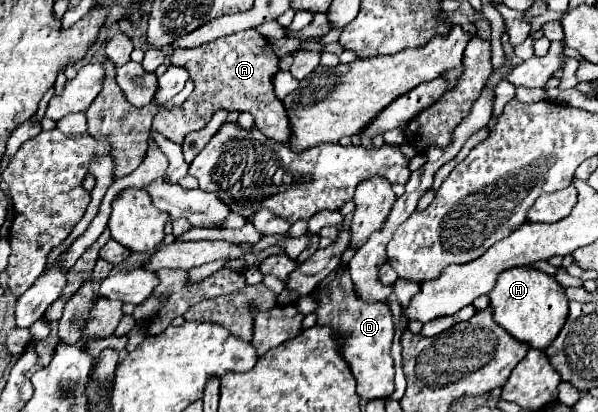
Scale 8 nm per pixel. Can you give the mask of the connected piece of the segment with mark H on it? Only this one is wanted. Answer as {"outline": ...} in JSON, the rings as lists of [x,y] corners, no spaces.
{"outline":[[[529,266],[509,268],[501,272],[495,282],[495,288],[489,292],[489,300],[493,318],[499,326],[503,326],[517,340],[541,350],[545,350],[549,342],[553,342],[553,338],[559,334],[569,312],[565,288],[553,276]]]}

